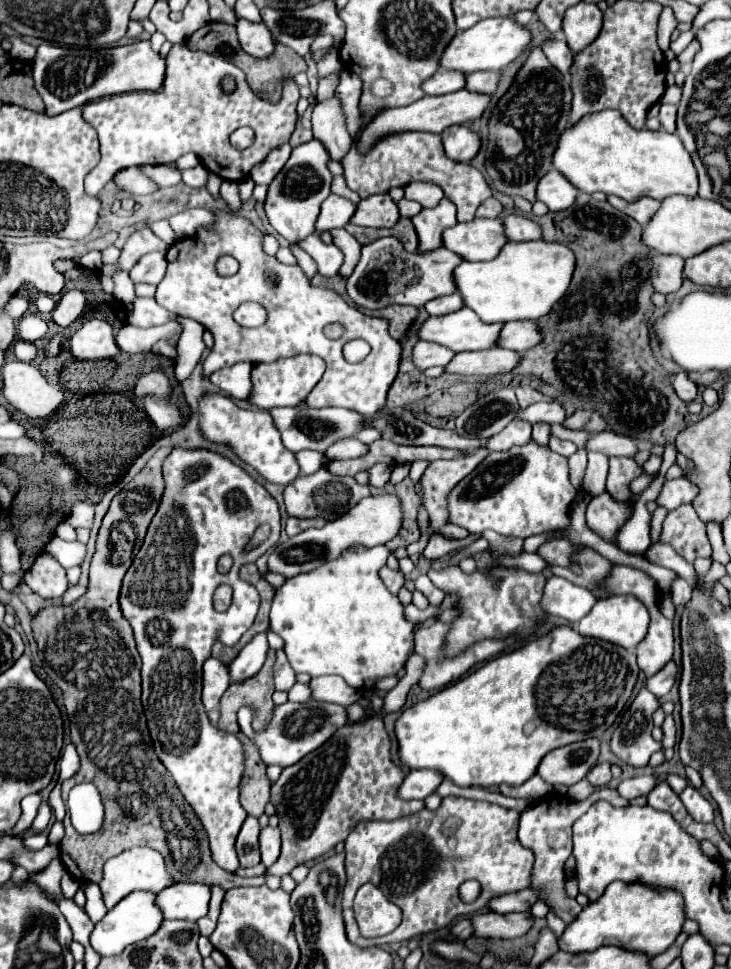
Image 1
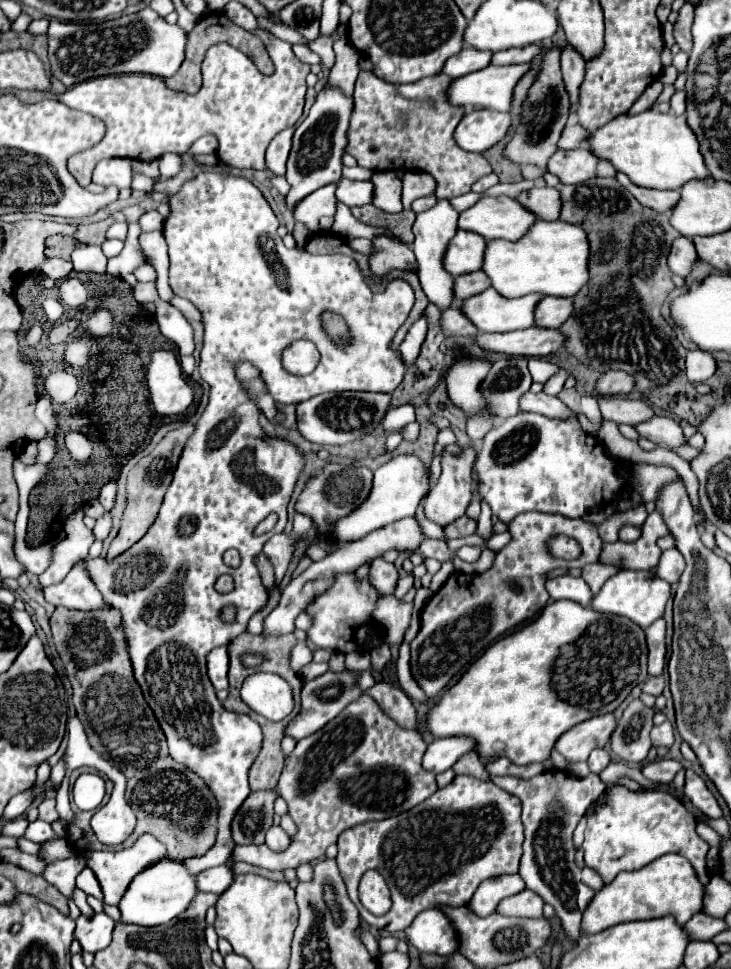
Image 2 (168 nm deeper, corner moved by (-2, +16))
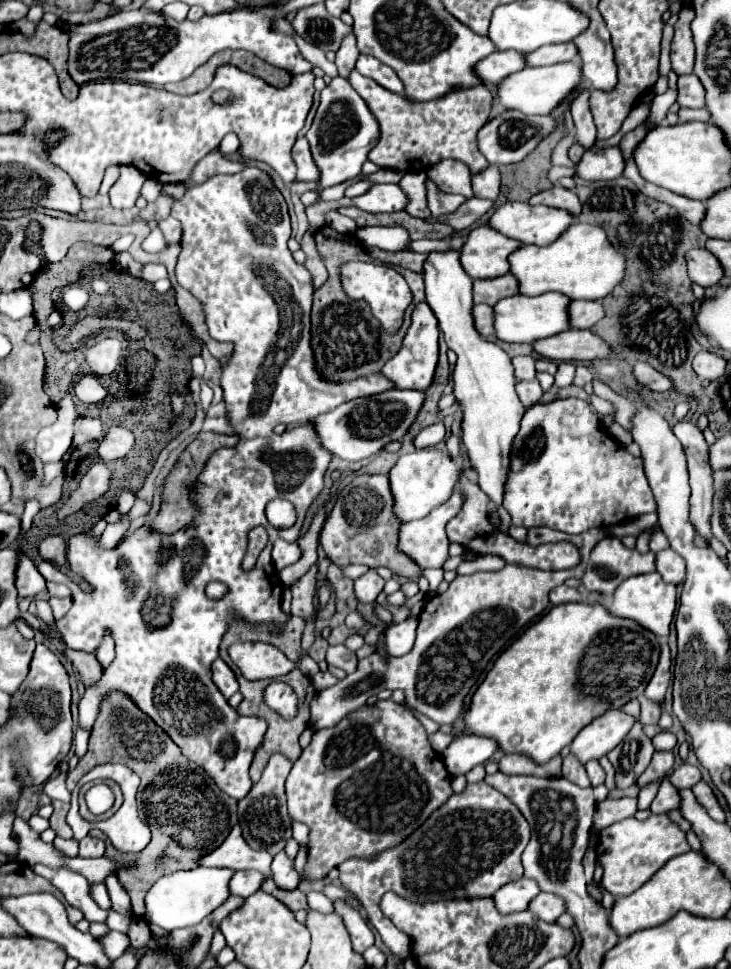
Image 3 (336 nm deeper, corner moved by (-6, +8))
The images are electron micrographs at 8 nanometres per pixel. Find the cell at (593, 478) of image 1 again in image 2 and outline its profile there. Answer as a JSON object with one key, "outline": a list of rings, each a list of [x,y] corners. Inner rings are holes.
{"outline":[[[582,394],[582,400],[580,400],[580,412],[586,414],[592,422],[598,422],[600,420],[600,410],[598,410],[598,402],[592,394]]]}

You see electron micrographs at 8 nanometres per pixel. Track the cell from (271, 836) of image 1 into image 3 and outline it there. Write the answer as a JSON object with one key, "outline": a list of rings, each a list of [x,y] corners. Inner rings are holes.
{"outline":[[[278,852],[274,856],[274,862],[272,862],[272,880],[284,888],[284,890],[292,890],[300,884],[300,878],[298,878],[298,872],[294,870],[294,860],[286,856],[286,852]]]}

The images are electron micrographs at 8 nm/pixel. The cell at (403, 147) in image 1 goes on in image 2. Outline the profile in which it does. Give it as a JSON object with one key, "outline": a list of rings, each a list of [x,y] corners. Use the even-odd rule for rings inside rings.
{"outline":[[[362,70],[358,74],[356,88],[354,88],[356,108],[354,108],[352,124],[350,124],[350,132],[348,132],[348,154],[352,154],[358,160],[358,166],[370,168],[374,172],[396,170],[396,168],[430,172],[438,182],[438,190],[436,190],[438,200],[450,200],[454,196],[466,194],[472,188],[472,184],[480,176],[486,176],[488,172],[492,172],[492,168],[482,154],[466,152],[454,140],[454,130],[460,124],[460,120],[464,118],[466,110],[452,106],[448,102],[448,86],[452,84],[452,80],[454,78],[450,78],[450,76],[436,74],[432,78],[418,80],[416,84],[400,86],[400,84],[388,84],[382,78],[374,76],[372,72]]]}

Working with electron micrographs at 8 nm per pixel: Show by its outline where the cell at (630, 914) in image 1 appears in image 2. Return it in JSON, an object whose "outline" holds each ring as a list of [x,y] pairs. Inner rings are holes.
{"outline":[[[660,856],[660,860],[654,860],[652,864],[640,868],[640,872],[622,872],[612,884],[606,884],[594,896],[592,904],[584,912],[584,934],[596,934],[622,922],[660,918],[664,914],[674,914],[678,924],[686,924],[692,914],[702,910],[704,894],[704,884],[698,880],[692,864],[684,860],[684,856]]]}

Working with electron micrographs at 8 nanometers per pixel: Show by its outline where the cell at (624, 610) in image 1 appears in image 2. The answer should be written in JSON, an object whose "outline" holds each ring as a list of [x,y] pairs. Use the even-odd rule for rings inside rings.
{"outline":[[[622,570],[602,586],[598,596],[592,598],[592,608],[596,608],[598,612],[628,616],[632,622],[640,624],[642,628],[648,628],[654,620],[662,618],[668,598],[670,598],[670,584],[660,580],[654,572]]]}

